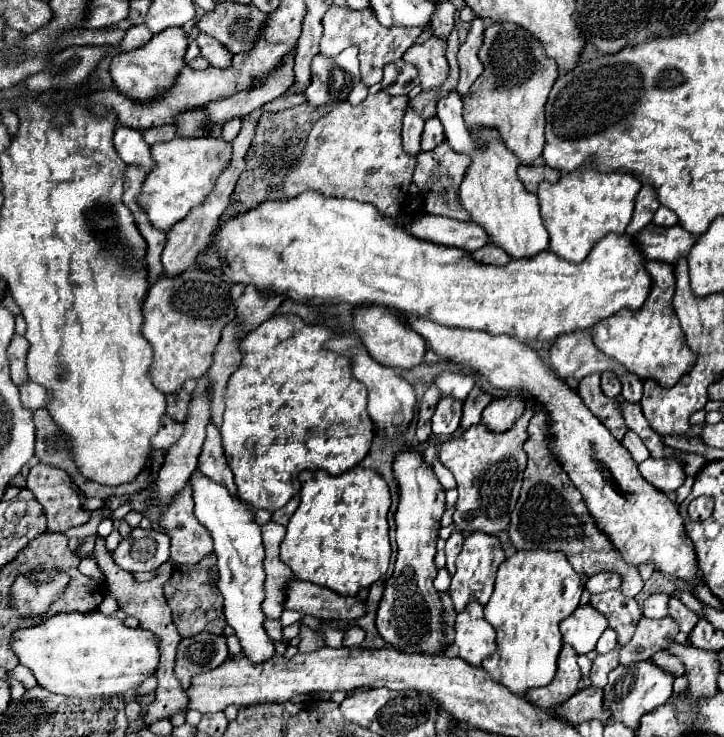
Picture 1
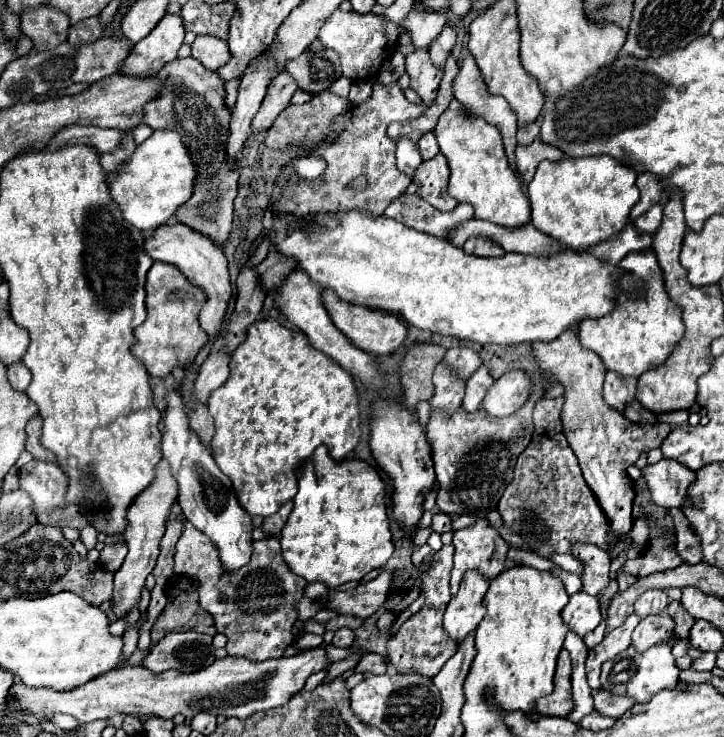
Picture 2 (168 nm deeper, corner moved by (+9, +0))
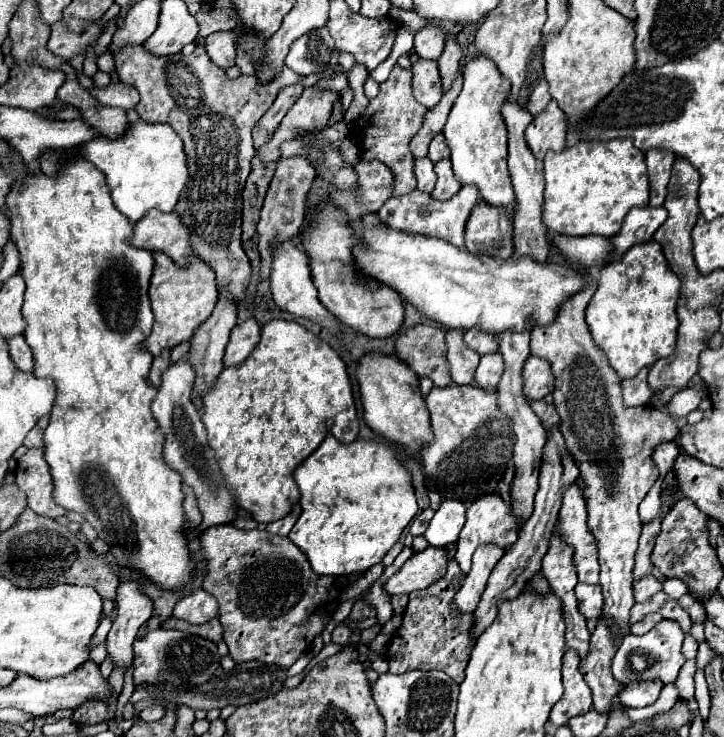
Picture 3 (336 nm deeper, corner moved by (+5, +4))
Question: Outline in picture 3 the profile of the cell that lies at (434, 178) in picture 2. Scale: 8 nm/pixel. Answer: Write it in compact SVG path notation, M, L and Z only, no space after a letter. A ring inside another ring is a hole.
M443 159L439 163L435 163L435 173L437 173L437 185L431 193L433 199L439 199L439 201L447 201L451 199L459 189L459 181L455 179L453 175L453 169L451 169L451 161L449 159Z

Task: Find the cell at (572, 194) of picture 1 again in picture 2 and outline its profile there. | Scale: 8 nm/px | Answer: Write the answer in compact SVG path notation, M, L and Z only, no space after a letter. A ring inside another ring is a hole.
M563 157L557 163L543 161L537 165L535 177L527 187L531 201L531 223L545 235L553 237L565 247L585 251L627 225L627 215L639 199L635 185L637 173L619 165L613 157Z

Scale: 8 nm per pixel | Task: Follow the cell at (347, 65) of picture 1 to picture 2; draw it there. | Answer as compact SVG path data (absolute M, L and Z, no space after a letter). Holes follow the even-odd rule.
M313 41L307 53L291 59L285 69L295 77L299 89L313 95L327 91L343 75L339 55L331 49L323 49L319 41Z

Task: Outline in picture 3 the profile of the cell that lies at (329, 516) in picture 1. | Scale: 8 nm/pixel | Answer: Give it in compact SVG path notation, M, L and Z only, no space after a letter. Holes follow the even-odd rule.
M327 435L317 451L295 469L295 481L301 491L301 515L289 533L289 539L303 549L311 569L319 575L363 573L383 561L387 551L399 541L403 529L417 515L417 501L411 485L411 473L397 459L395 449L385 441L355 439L351 445L339 443Z

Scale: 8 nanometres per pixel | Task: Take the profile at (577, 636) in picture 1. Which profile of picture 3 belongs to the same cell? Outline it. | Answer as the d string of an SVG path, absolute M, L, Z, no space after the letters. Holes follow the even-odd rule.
M577 583L575 595L579 599L579 609L581 613L591 619L591 617L601 617L603 611L603 593L601 585L589 585L589 583Z

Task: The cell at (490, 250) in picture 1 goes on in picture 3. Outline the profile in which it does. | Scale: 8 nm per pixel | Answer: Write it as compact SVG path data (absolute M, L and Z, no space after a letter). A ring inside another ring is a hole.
M477 201L467 225L465 247L475 255L507 259L513 255L513 219L507 209Z

